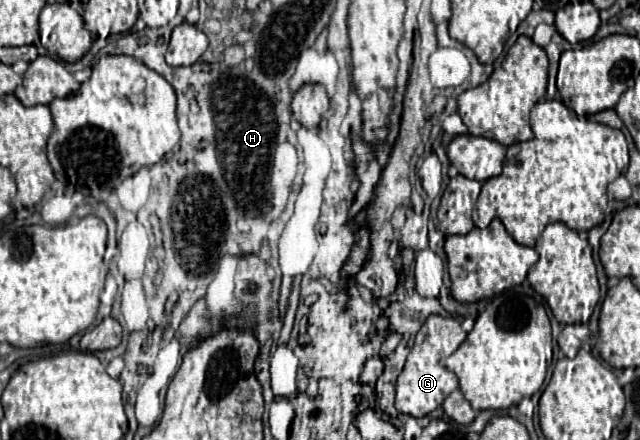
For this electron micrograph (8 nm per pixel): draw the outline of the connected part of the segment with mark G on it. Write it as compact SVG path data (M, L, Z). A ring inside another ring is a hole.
M433 314L433 316L429 316L425 320L425 324L421 326L421 330L415 336L415 344L413 344L409 356L407 356L405 368L401 370L401 374L397 378L395 408L399 412L415 416L415 418L427 416L429 412L433 412L437 406L443 404L447 394L451 394L459 386L457 376L451 370L447 370L441 364L441 360L451 356L461 346L465 336L467 336L465 330L451 316L437 316L437 314Z

